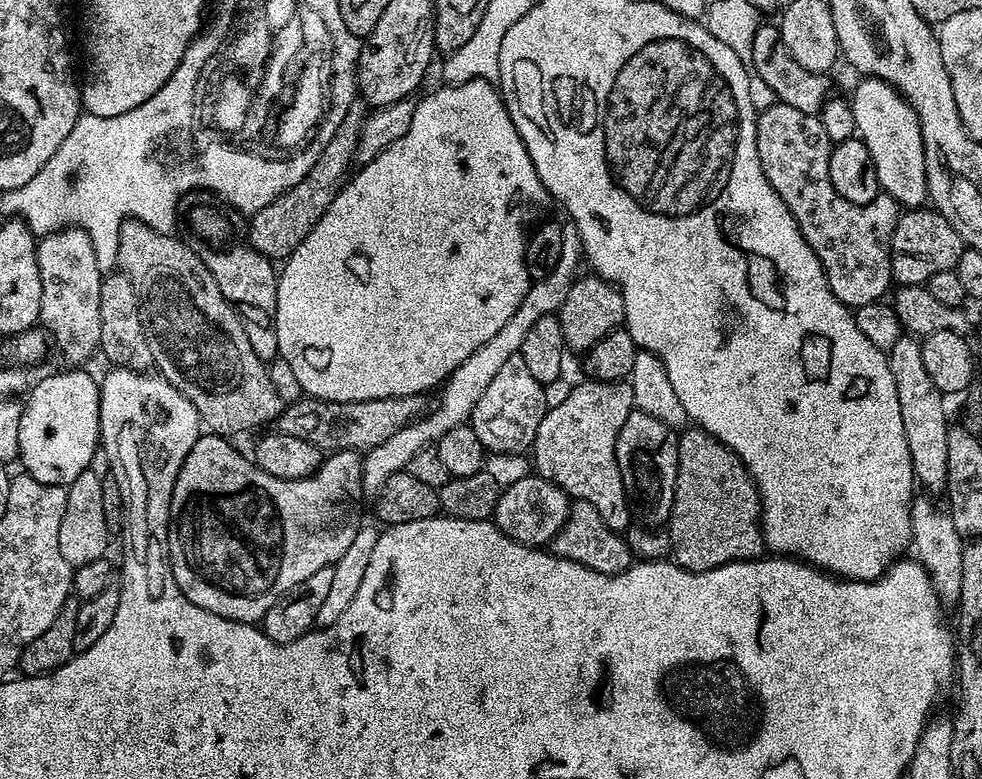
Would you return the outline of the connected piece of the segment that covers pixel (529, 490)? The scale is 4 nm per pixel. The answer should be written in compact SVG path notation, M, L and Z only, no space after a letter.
M529 474L526 478L518 478L518 482L501 491L494 523L502 530L502 534L517 540L519 544L548 546L558 534L558 530L562 530L569 515L569 496L554 482L542 478L539 474Z

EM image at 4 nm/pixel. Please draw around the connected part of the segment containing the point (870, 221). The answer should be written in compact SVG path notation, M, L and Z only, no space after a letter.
M771 104L756 117L756 141L770 186L794 214L794 222L798 222L810 250L818 254L833 294L853 310L883 301L888 287L890 292L894 284L890 246L901 205L883 194L865 204L846 202L834 190L828 169L833 142L826 138L819 115L794 110L789 104Z

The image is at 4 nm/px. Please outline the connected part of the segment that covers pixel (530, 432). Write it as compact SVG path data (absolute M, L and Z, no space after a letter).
M517 355L498 369L498 374L482 393L482 398L478 398L470 426L474 434L478 434L478 442L482 442L489 453L524 454L531 449L538 426L542 426L542 418L547 411L544 385L534 378L534 374L530 374L526 361Z

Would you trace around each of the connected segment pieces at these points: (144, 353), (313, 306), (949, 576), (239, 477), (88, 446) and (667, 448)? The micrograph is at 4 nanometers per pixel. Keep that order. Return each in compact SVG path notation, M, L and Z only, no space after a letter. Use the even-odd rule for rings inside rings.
M120 270L105 275L100 281L100 347L113 365L131 368L133 372L148 372L153 367L152 346L140 300L134 286Z
M471 80L443 87L430 93L425 100L416 100L410 130L406 130L406 134L402 134L398 142L382 150L378 158L363 165L359 169L361 172L357 176L355 173L345 183L334 202L330 202L330 206L322 214L322 218L318 218L310 234L306 234L304 241L289 254L279 269L276 299L278 356L279 359L290 362L298 383L311 399L362 402L427 393L427 388L435 389L443 385L454 369L462 366L462 362L466 362L466 358L474 354L474 350L490 342L490 338L494 338L494 334L498 334L498 330L502 330L502 326L506 326L506 322L514 318L514 310L518 310L522 298L526 298L530 287L530 277L524 261L526 246L530 229L545 219L544 211L550 205L548 191L546 186L542 186L542 178L538 178L538 170L534 170L534 162L530 162L530 154L510 118L504 97L493 81Z
M920 494L912 501L910 548L911 551L916 551L914 553L915 559L926 570L941 605L956 606L959 602L959 595L962 594L962 550L965 541L954 526L952 515L941 505L939 508L932 500L935 499Z
M213 434L201 435L200 439L194 442L190 454L182 462L182 470L174 482L174 494L172 495L172 522L168 525L168 561L172 564L174 582L194 602L194 606L202 606L202 610L210 610L210 614L218 614L227 620L237 620L243 624L256 624L263 621L266 610L274 606L284 595L294 586L306 582L310 574L315 574L317 570L330 568L346 554L350 542L354 542L354 534L358 527L356 521L356 499L362 496L362 463L361 453L358 452L333 452L321 463L320 469L313 476L307 476L301 480L283 480L274 478L274 474L266 474L251 459L248 460L232 445L225 437Z
M84 370L56 372L53 376L44 376L36 385L31 385L24 404L24 413L18 422L18 446L20 447L19 463L24 463L23 471L43 484L72 483L78 474L93 467L92 459L96 456L96 443L100 440L100 385L97 377L92 377Z
M633 411L626 418L622 430L618 430L616 457L622 474L622 486L628 495L628 503L644 526L667 525L672 518L674 486L678 478L677 433L670 426L650 418L650 414Z

